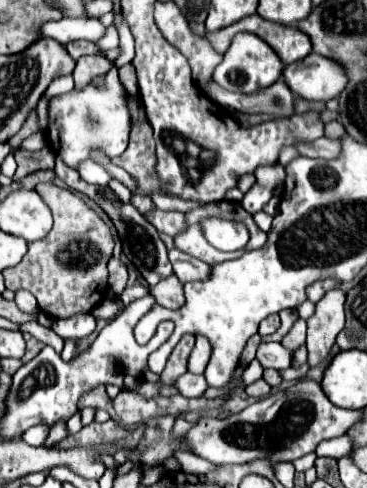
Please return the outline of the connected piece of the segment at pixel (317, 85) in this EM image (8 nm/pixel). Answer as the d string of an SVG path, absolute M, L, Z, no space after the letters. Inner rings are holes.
M315 52L305 60L285 66L283 80L293 94L309 102L327 102L337 98L347 84L343 66Z

